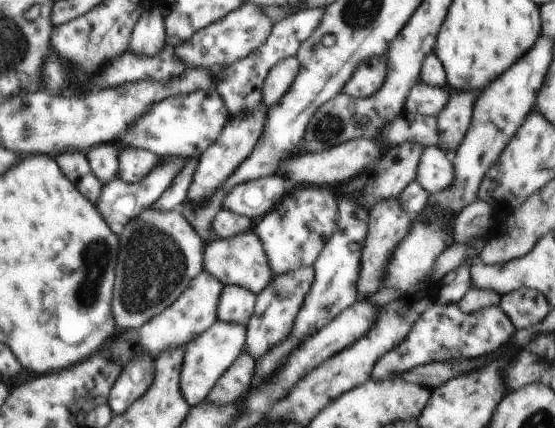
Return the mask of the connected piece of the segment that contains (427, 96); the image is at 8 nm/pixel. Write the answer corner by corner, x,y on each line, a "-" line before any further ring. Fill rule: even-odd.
418,82
409,91
405,110
409,113
419,113
435,117
446,107
450,99
449,88
431,87

